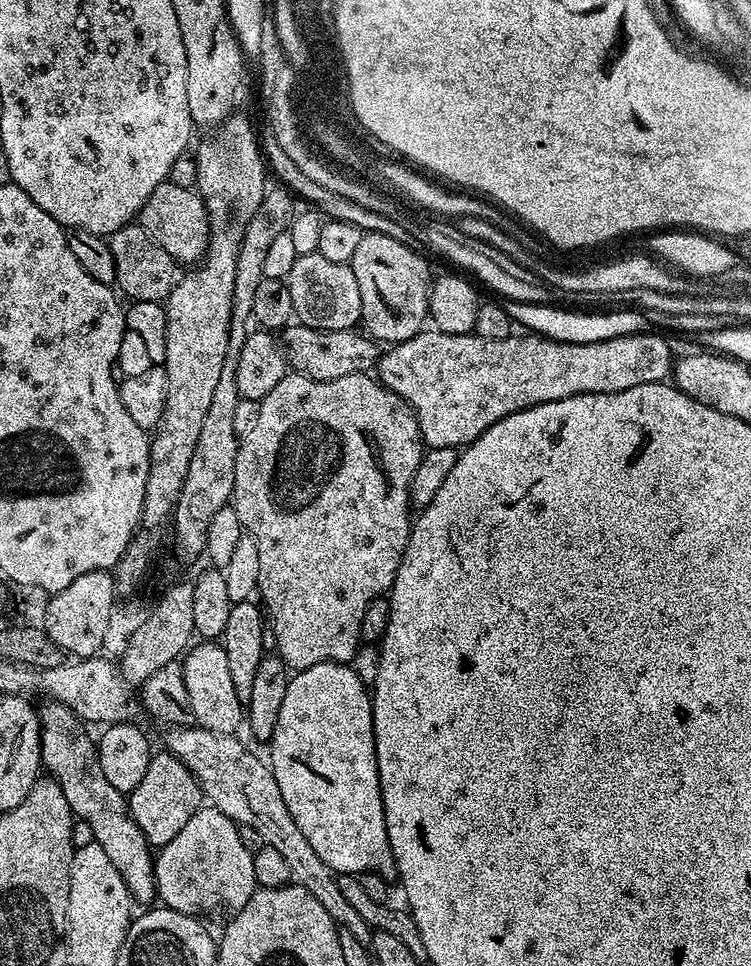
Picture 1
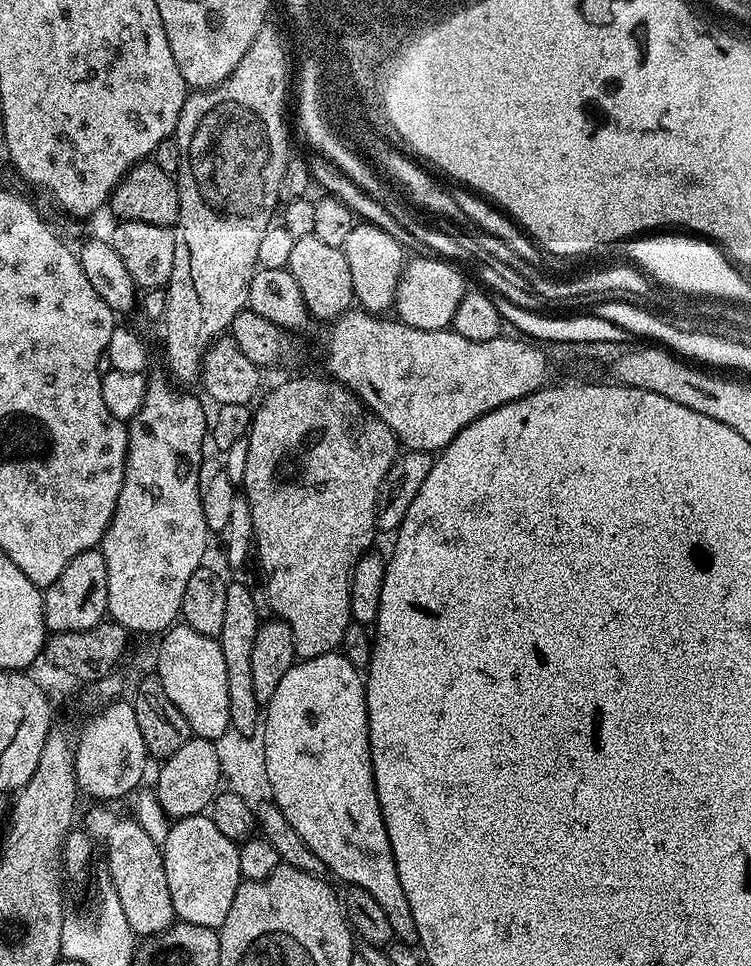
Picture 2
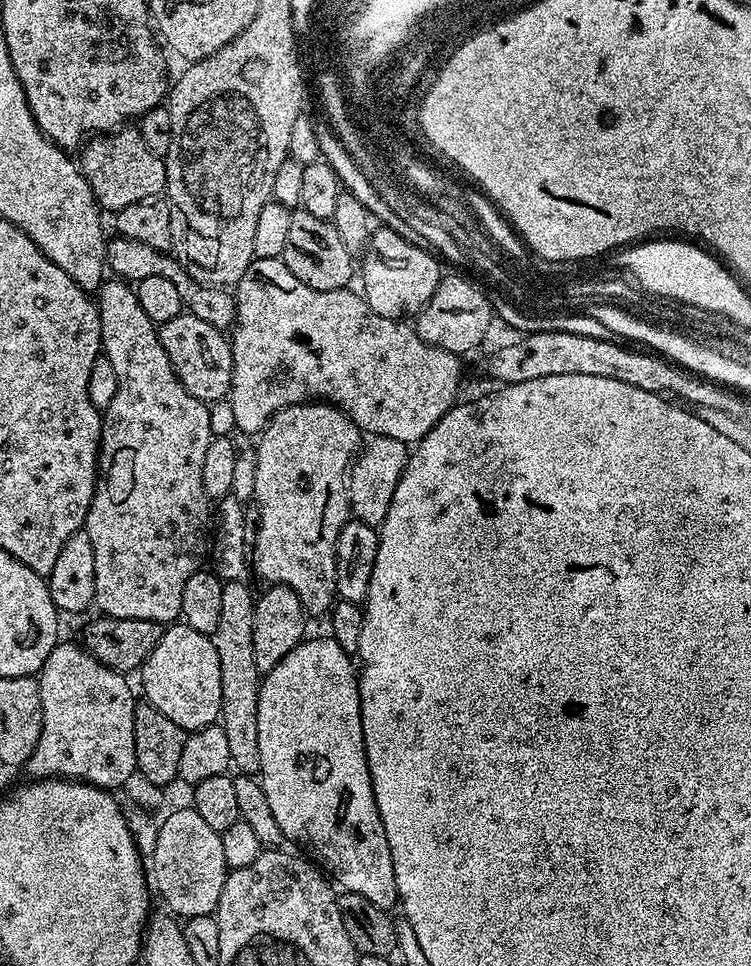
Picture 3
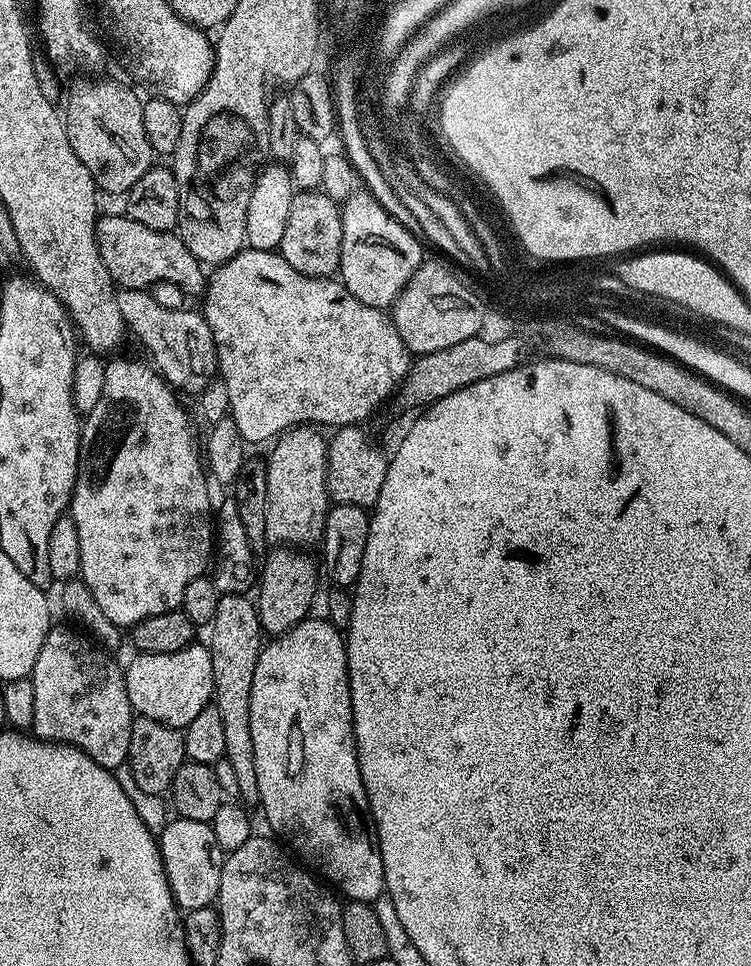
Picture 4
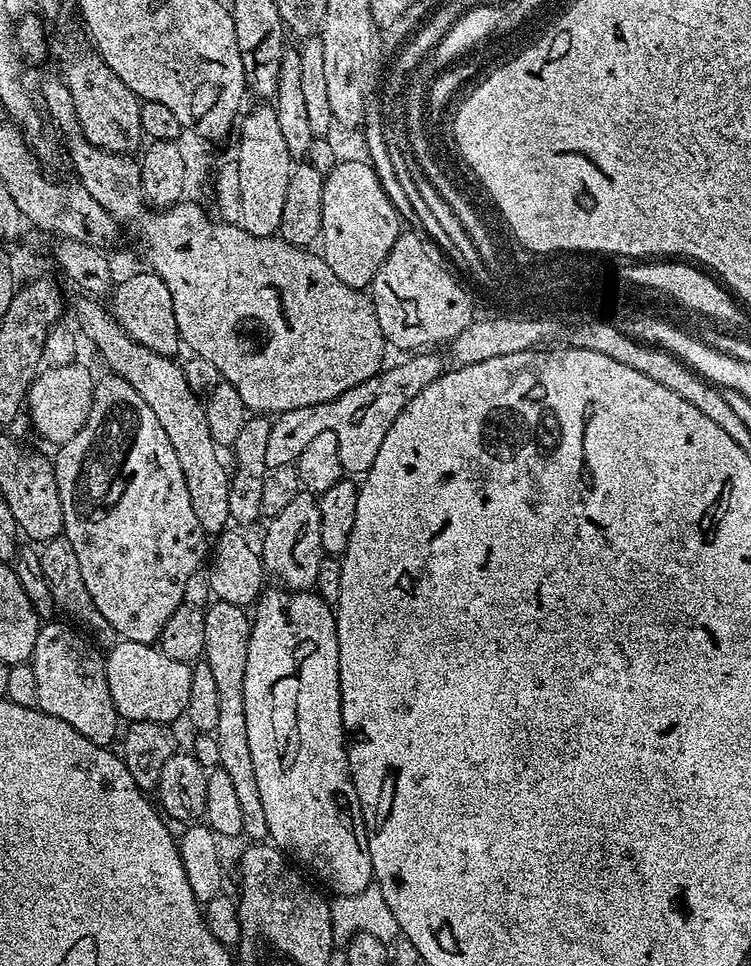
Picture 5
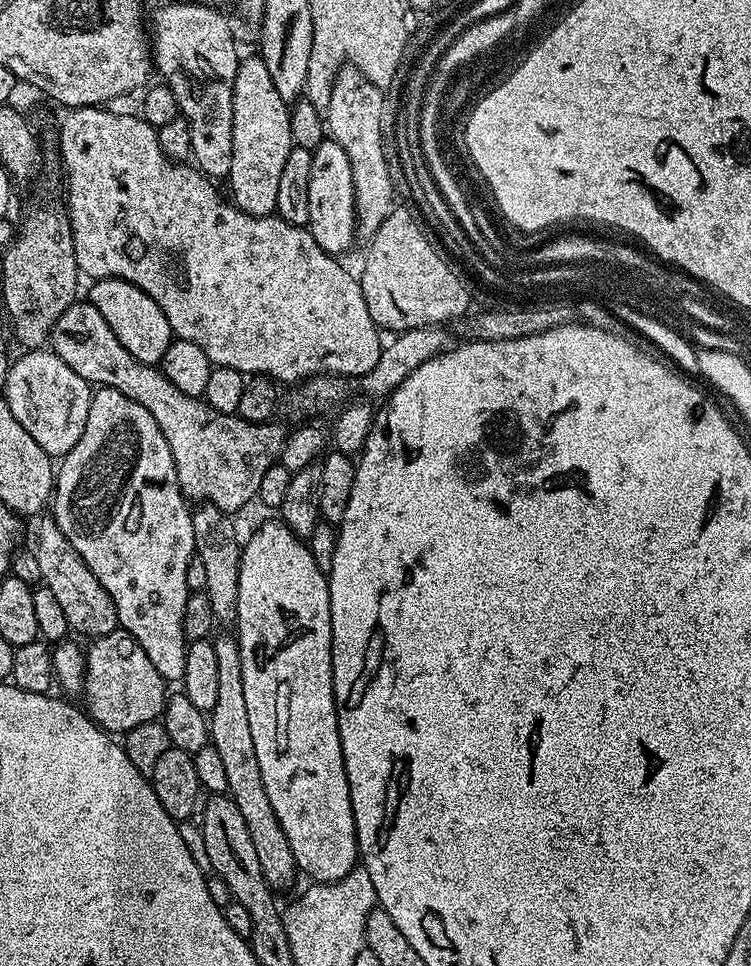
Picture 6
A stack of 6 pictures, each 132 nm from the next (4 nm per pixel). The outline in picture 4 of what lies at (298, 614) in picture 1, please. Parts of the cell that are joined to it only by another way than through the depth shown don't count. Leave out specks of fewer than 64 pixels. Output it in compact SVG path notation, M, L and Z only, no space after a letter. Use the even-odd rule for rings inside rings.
M312 426L288 429L271 445L272 453L266 456L266 518L268 539L276 546L319 545L324 539L324 523L330 507L326 470L328 469L328 443L323 431Z

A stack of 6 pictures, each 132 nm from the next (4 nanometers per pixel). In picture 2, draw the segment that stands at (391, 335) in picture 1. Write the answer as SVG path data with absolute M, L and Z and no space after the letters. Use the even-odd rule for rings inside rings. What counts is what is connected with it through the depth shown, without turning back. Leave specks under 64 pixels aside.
M365 222L353 223L343 246L347 265L350 266L355 303L365 312L384 314L396 303L396 287L404 272L406 253L390 234L376 225Z

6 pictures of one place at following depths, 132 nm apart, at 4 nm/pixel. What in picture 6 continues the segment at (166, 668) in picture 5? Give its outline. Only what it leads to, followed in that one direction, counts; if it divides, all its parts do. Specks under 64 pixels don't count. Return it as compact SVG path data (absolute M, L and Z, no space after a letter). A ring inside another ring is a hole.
M123 630L99 636L89 644L84 657L86 674L82 701L90 719L109 734L127 734L134 726L159 721L164 714L166 681L154 670L154 662L146 658L146 650Z

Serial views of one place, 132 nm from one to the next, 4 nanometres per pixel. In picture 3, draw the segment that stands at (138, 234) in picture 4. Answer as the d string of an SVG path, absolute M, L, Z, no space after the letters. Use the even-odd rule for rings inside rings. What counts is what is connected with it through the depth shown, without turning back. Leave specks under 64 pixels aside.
M121 236L114 238L105 247L105 261L109 271L115 277L128 282L154 276L170 278L170 282L174 282L174 287L178 290L178 298L182 298L185 309L191 315L202 318L202 322L210 322L210 326L221 330L231 329L235 325L236 297L231 291L220 286L213 286L208 282L201 282L175 255L169 254L167 251ZM168 254L169 256L167 256Z

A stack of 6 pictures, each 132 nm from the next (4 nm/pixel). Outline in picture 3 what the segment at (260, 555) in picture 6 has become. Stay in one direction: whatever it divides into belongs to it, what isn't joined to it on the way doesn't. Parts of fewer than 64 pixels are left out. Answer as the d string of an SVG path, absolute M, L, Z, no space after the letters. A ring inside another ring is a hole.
M305 638L300 641L298 647L290 650L290 654L286 654L286 658L282 658L282 662L278 662L278 666L274 666L274 670L263 673L260 681L260 693L258 694L258 754L260 755L258 779L262 790L266 794L266 802L270 802L270 814L274 814L274 819L278 821L278 826L282 830L285 841L291 842L293 840L294 843L301 844L305 848L303 851L313 861L319 862L321 865L328 864L329 869L327 868L327 871L330 873L331 879L337 885L340 883L339 887L343 891L362 894L362 898L374 902L374 906L379 908L395 909L398 904L398 897L396 883L394 882L394 862L390 858L390 842L386 842L386 830L382 826L382 818L378 814L378 806L374 802L374 790L370 782L366 746L362 738L358 668L353 657L344 652L342 646L338 646L336 640L331 638L325 638L325 640Z

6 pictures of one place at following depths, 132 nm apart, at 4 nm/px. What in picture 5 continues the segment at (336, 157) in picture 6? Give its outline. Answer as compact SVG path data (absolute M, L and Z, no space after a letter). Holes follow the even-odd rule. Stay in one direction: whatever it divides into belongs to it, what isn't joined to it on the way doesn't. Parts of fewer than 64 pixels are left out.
M369 161L338 162L327 172L322 186L322 230L318 244L324 247L326 266L346 286L367 289L401 231L401 215L384 193Z

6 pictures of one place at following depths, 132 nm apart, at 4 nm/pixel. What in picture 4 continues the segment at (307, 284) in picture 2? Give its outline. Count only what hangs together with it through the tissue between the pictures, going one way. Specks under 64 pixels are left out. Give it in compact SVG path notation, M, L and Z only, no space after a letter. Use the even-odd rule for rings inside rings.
M300 190L290 202L290 218L286 218L286 231L282 234L279 253L290 266L307 276L325 278L339 271L342 246L341 205L334 203L325 192Z

